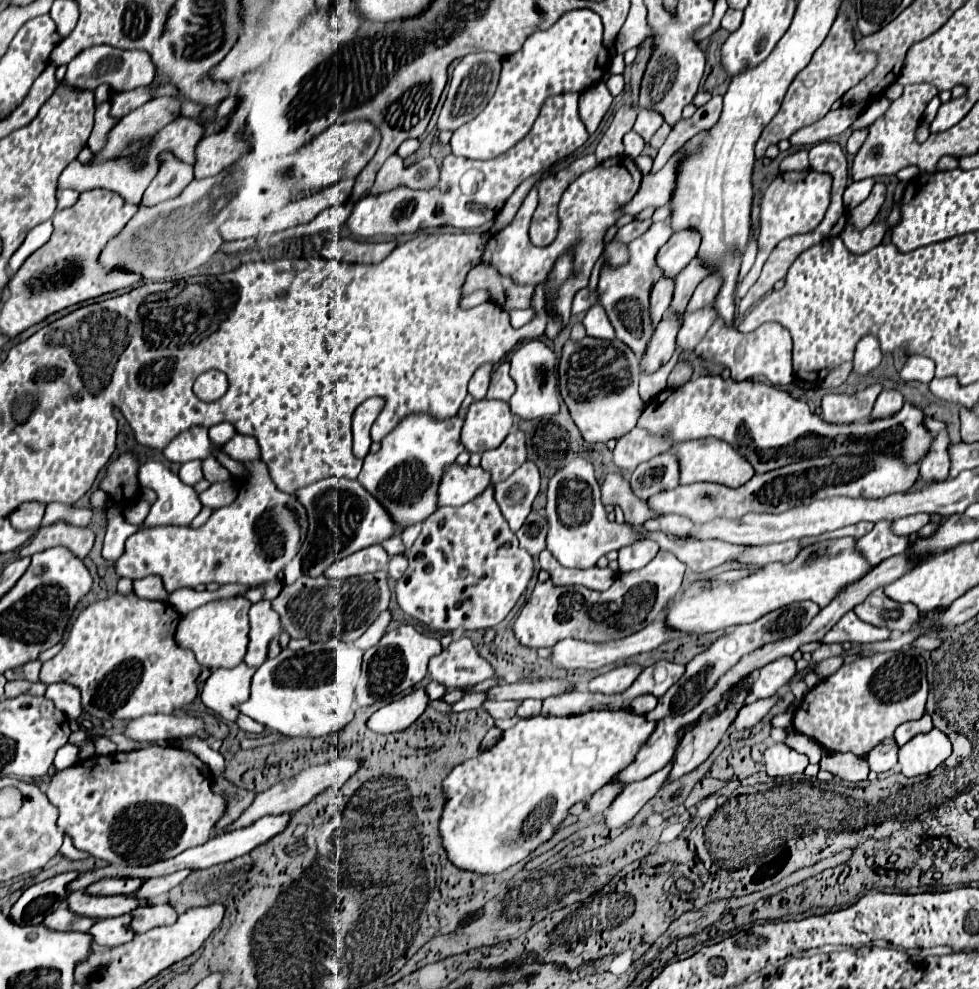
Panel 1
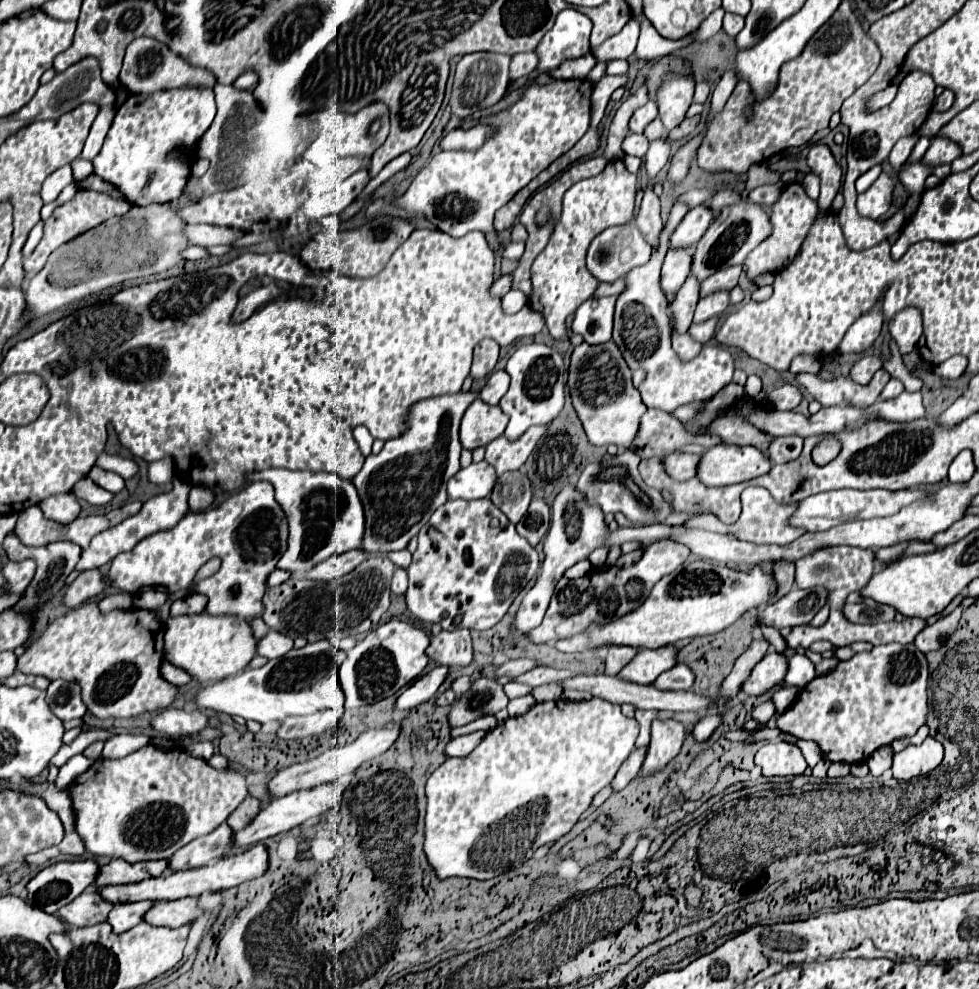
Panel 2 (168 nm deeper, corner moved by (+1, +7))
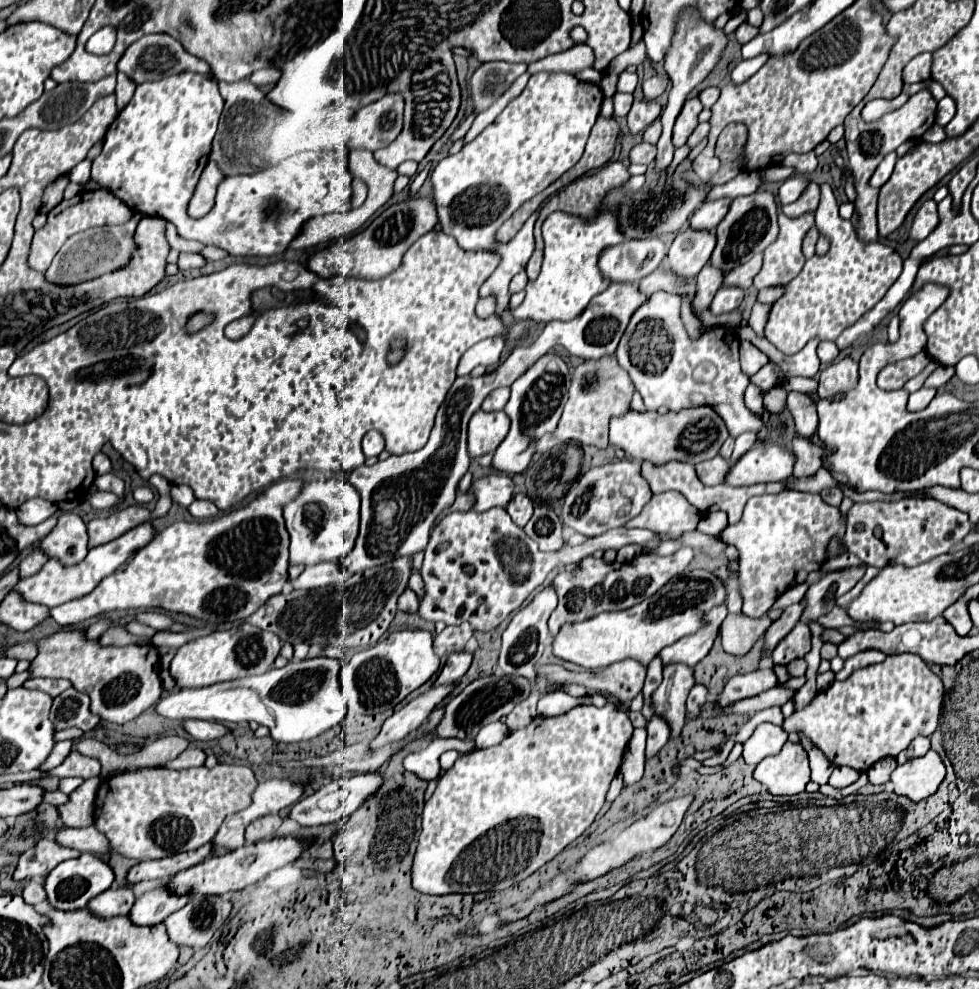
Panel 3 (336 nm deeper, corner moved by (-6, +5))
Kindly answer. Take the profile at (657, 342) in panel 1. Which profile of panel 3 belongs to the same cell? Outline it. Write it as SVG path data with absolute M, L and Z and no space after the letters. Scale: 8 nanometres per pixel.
M709 263L701 269L701 273L697 275L697 295L693 301L695 309L705 309L713 301L715 293L719 291L719 287L723 283L723 277L725 277L725 273L717 267L711 267Z

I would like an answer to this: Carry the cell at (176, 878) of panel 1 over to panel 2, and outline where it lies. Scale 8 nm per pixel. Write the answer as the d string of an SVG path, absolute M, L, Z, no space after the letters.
M222 823L216 831L204 837L198 837L188 845L184 845L180 851L176 851L168 859L168 869L186 871L186 869L194 869L194 867L202 867L218 861L232 849L230 835L232 835L232 829L226 823Z

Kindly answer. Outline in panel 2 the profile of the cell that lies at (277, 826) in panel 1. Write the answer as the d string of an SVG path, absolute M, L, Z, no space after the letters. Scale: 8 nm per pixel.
M334 783L334 785L314 787L314 789L310 789L310 791L290 793L290 795L284 795L282 799L270 801L268 805L264 805L264 807L260 809L260 813L258 813L244 829L232 833L232 847L248 847L248 845L260 843L260 841L264 841L264 839L268 839L268 837L274 837L274 835L278 835L278 833L286 833L286 831L290 831L292 827L302 825L304 821L314 819L314 817L326 813L330 807L334 807L334 805L340 803L342 791L344 791L344 785Z

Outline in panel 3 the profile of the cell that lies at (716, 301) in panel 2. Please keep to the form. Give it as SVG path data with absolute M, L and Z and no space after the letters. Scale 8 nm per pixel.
M721 287L711 303L711 311L713 315L721 315L721 313L729 313L735 307L741 305L745 291L741 287Z

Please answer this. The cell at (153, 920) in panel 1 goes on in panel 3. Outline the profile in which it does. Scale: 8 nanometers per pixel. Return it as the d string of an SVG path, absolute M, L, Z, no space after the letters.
M193 895L183 909L169 915L163 923L173 943L179 947L187 945L191 949L201 949L227 921L229 913L231 901L213 895Z

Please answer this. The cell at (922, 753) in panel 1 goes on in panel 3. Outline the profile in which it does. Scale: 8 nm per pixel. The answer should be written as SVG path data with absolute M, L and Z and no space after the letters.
M929 749L927 755L923 757L909 759L905 765L899 765L891 773L895 793L909 797L913 803L931 797L939 789L943 779L945 779L945 765L933 749Z

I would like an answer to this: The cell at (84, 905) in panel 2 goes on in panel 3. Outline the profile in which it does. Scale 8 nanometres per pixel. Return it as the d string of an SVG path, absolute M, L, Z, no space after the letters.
M109 887L101 897L95 897L87 907L99 915L99 917L115 917L115 915L125 915L131 911L135 903L135 895L129 887Z

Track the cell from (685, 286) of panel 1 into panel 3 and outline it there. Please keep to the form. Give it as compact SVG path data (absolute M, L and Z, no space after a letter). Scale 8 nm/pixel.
M757 191L747 197L737 197L733 199L731 209L721 225L717 225L717 247L711 255L711 265L727 273L729 269L749 261L749 257L763 253L763 249L767 249L767 245L777 239L777 233L777 201L773 193Z

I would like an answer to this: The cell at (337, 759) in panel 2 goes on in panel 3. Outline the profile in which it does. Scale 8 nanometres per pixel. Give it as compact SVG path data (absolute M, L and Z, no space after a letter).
M437 685L431 687L429 691L417 695L413 701L409 701L403 709L395 711L385 723L379 733L379 737L371 743L373 749L385 745L385 743L395 743L419 729L419 725L429 717L429 713L453 693L455 685Z

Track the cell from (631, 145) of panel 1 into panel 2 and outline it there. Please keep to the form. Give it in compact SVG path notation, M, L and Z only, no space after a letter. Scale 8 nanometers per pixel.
M630 133L630 135L624 139L622 149L624 149L624 153L628 153L628 155L644 157L644 155L646 155L646 151L648 151L648 145L650 145L650 141L648 141L644 135Z

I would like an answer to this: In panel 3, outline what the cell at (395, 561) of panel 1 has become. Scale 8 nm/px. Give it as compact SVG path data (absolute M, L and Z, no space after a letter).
M405 589L405 593L399 597L399 609L405 613L417 613L419 597L411 589Z

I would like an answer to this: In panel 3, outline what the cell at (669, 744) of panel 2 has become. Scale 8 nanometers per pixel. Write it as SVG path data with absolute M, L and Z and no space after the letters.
M681 663L663 665L663 683L653 693L653 709L655 715L669 721L671 737L677 737L685 725L685 699L693 685L693 667Z

